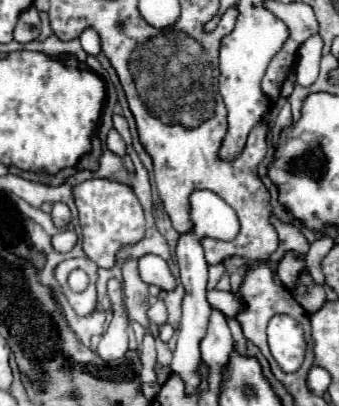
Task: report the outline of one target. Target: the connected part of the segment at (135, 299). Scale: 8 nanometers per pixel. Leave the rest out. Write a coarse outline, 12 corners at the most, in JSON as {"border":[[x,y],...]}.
{"border":[[137,259],[123,265],[129,317],[149,329],[147,285],[139,279]]}

